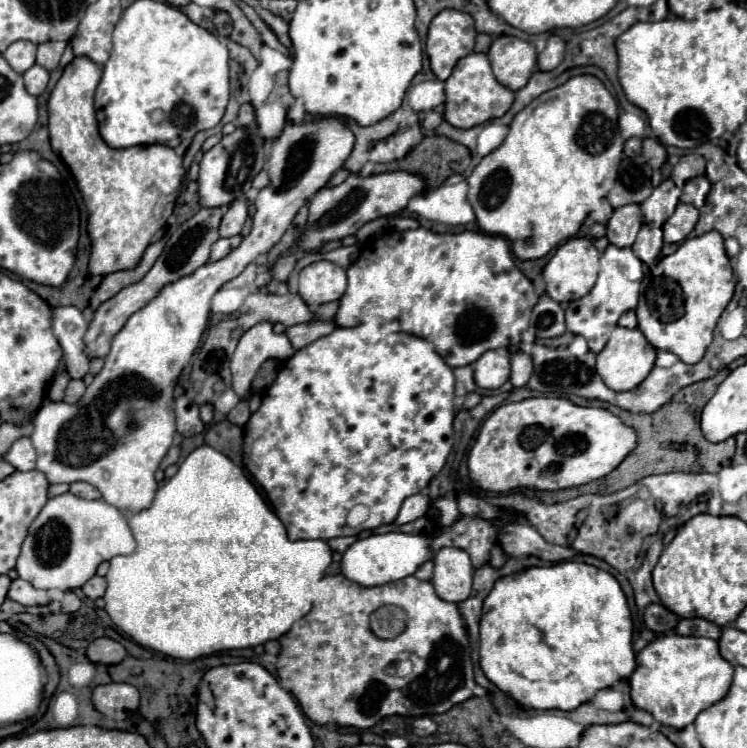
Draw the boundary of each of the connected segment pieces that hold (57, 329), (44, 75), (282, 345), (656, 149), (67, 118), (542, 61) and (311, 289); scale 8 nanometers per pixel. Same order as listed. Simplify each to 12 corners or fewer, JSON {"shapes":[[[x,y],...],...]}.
{"shapes":[[[53,307],[53,333],[71,379],[83,379],[87,321],[75,307]],[[33,65],[23,73],[25,89],[41,95],[49,83],[49,71]],[[271,323],[243,333],[229,361],[233,391],[251,397],[251,383],[269,357],[295,353],[285,333]],[[643,139],[641,155],[653,169],[667,159],[657,139]],[[73,59],[49,139],[89,211],[89,273],[135,269],[183,186],[185,140],[111,149],[101,67]],[[559,35],[547,39],[537,67],[551,71],[563,61],[565,41]],[[315,261],[299,275],[309,307],[339,301],[345,269]]]}

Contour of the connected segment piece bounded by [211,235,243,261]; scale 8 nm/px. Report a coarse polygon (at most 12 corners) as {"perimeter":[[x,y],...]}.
{"perimeter":[[241,235],[215,241],[211,261],[229,255],[241,243]]}

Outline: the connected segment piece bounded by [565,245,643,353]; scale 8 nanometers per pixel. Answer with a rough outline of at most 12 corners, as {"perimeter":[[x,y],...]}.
{"perimeter":[[609,245],[595,287],[571,301],[567,329],[599,353],[637,307],[643,263]]}

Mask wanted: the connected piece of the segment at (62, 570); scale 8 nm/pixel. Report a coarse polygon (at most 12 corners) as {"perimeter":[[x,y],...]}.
{"perimeter":[[49,499],[15,569],[37,589],[83,587],[135,549],[103,499]]}

